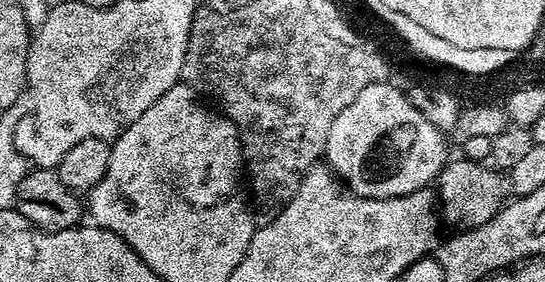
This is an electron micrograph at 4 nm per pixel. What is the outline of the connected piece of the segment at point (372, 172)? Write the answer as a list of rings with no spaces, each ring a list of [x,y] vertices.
[[[372,85],[363,88],[343,112],[331,124],[331,136],[327,136],[324,157],[329,158],[328,165],[338,179],[346,182],[348,189],[358,198],[398,198],[424,190],[429,181],[436,179],[450,161],[449,146],[445,143],[446,135],[419,108],[412,103],[409,96],[391,90],[386,85]]]

